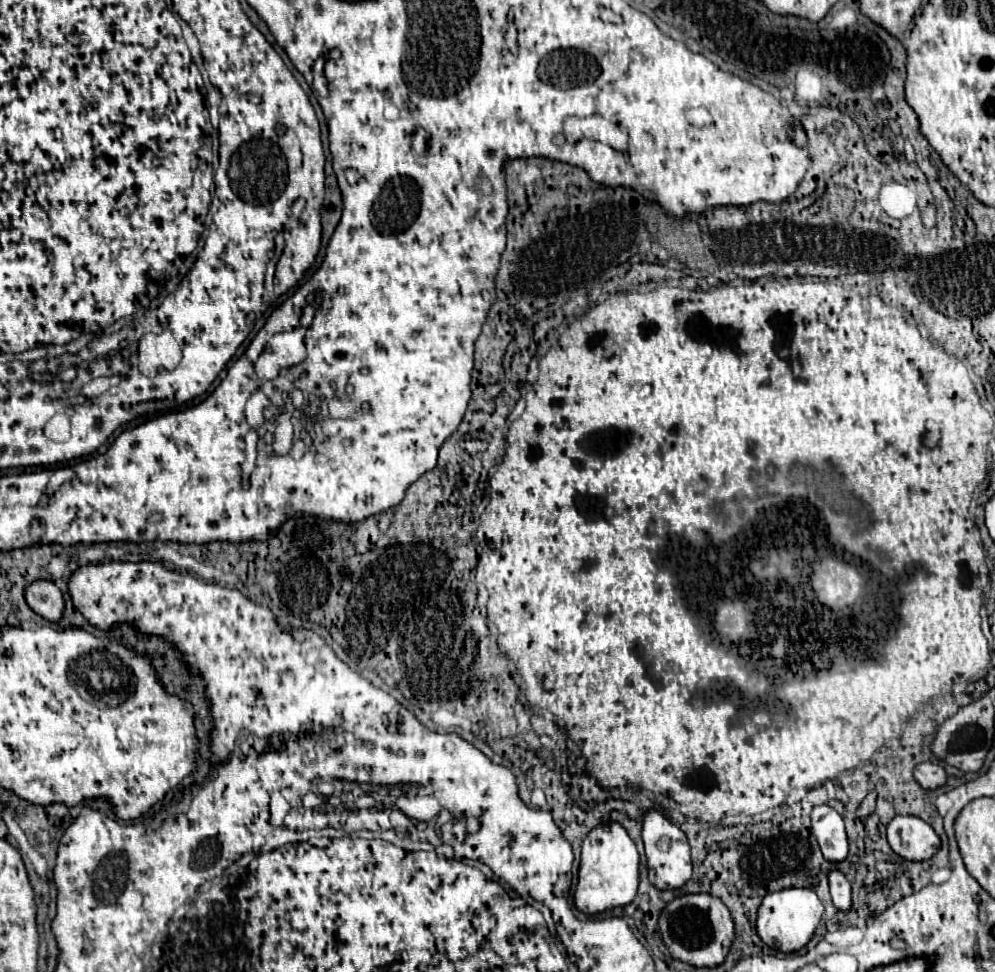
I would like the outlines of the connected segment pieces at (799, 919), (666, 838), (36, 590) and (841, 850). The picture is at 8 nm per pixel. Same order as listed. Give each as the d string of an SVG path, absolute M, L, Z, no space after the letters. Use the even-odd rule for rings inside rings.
M785 888L779 892L771 892L763 898L763 904L757 914L757 932L769 948L779 952L795 952L813 938L813 932L821 922L821 916L823 916L823 904L813 890Z
M647 812L643 820L643 842L647 854L647 868L649 868L649 882L657 890L679 890L691 878L691 856L687 836L679 830L679 826L671 824L661 812Z
M37 580L27 588L27 604L49 622L59 622L65 610L63 594L51 580Z
M815 806L811 812L811 832L819 842L819 848L829 862L843 862L849 846L845 836L843 818L829 806Z

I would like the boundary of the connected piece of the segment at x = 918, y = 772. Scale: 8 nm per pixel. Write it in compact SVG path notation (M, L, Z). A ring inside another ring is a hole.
M921 762L915 768L915 780L927 790L937 790L947 782L947 772L945 772L945 768L941 764Z

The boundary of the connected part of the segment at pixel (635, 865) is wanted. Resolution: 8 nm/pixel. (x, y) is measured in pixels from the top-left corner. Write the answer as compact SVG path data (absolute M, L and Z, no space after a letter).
M605 822L593 828L583 840L579 882L575 890L575 906L585 914L599 914L609 908L633 902L639 886L639 852L635 842L617 822Z

